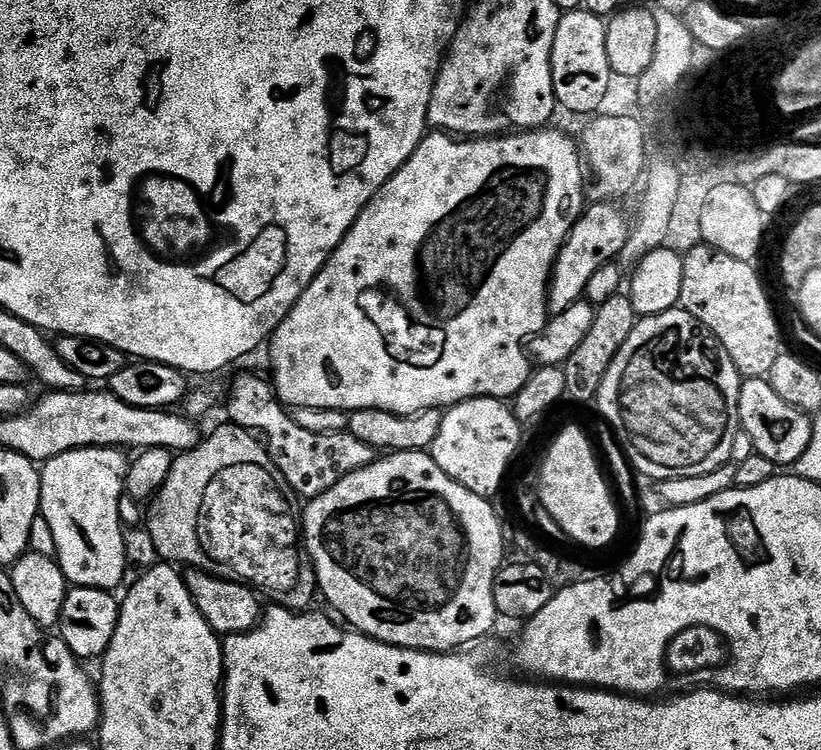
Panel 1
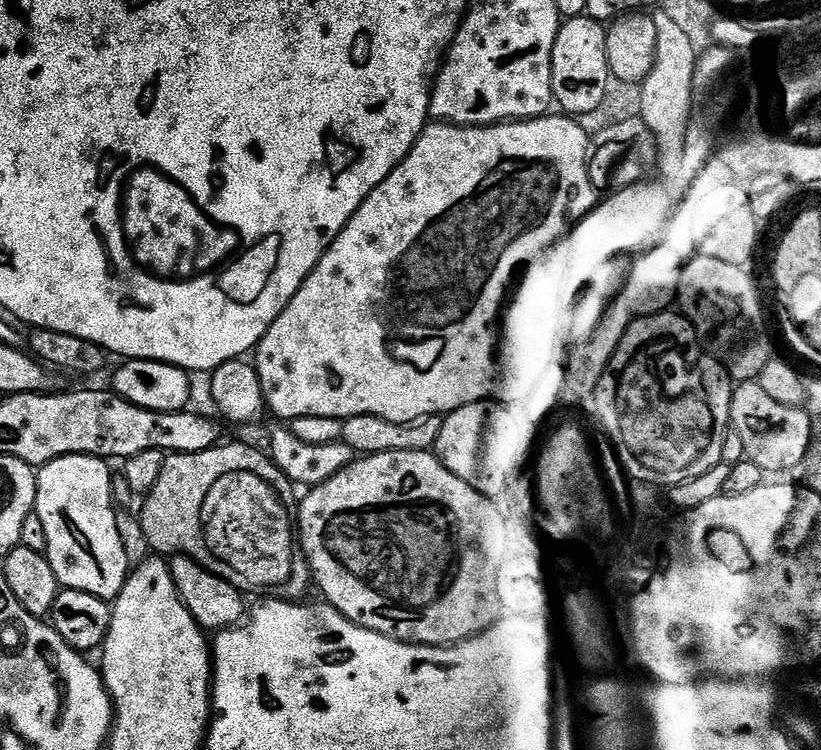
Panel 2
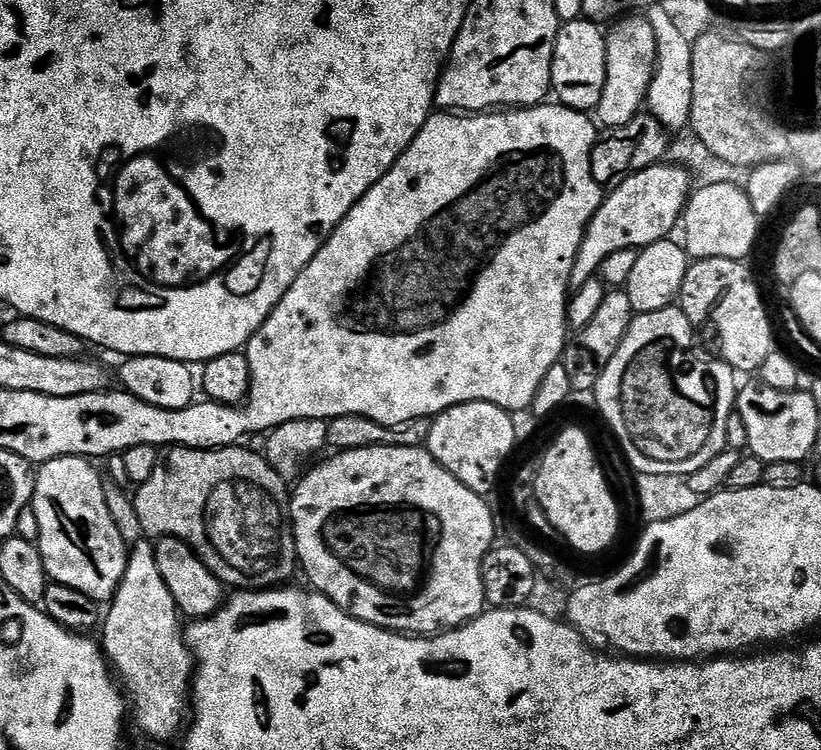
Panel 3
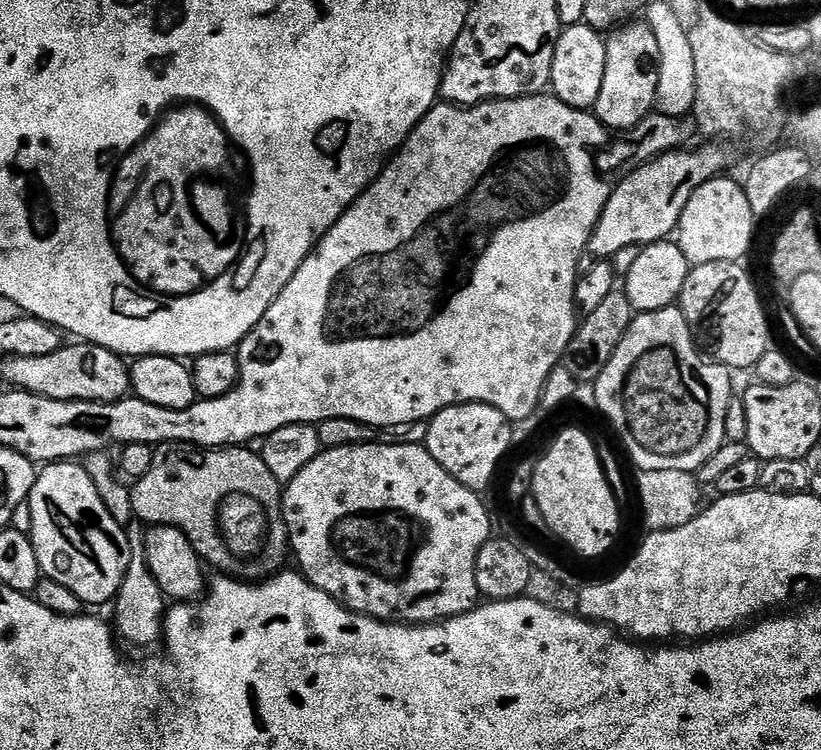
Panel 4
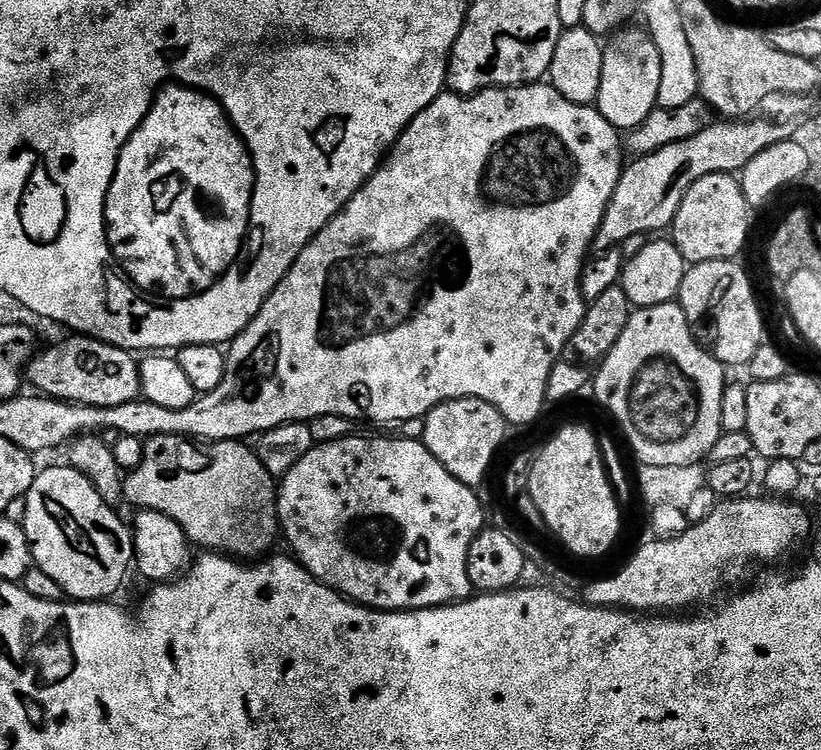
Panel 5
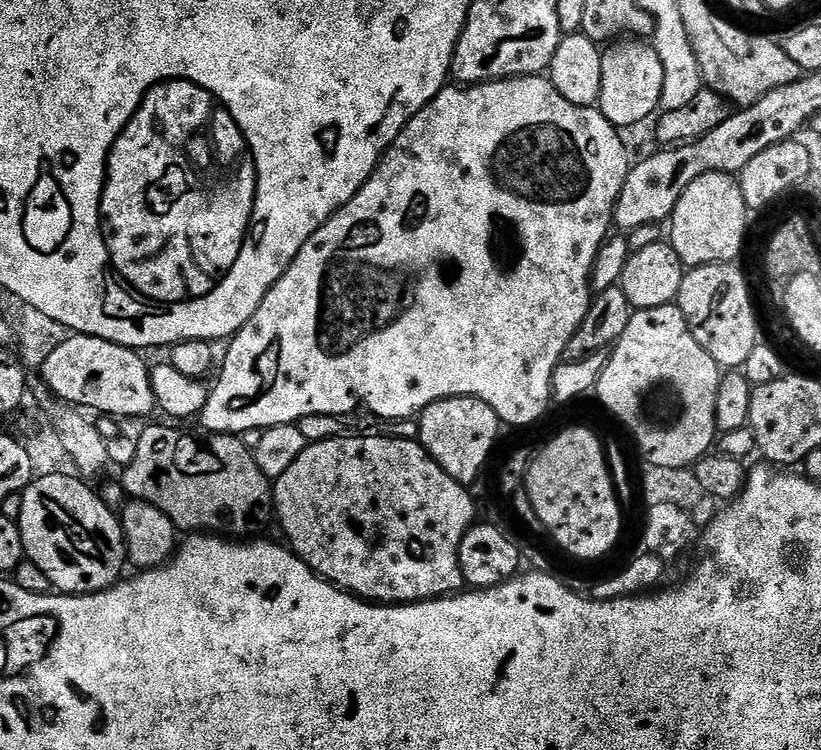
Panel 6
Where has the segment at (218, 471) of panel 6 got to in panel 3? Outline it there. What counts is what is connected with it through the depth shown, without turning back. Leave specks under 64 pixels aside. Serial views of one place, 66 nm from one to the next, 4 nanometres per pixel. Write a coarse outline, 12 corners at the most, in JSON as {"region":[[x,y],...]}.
{"region":[[172,446],[144,536],[232,590],[298,572],[290,484],[245,446]]}

